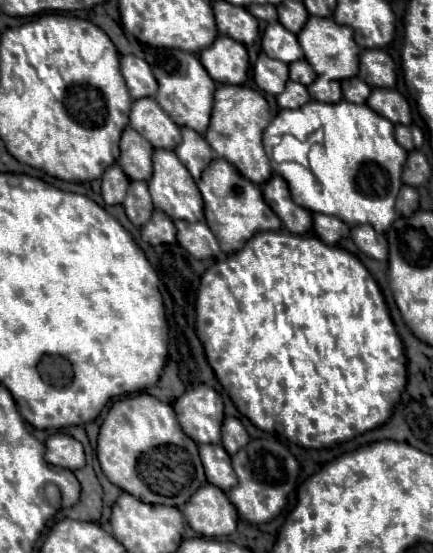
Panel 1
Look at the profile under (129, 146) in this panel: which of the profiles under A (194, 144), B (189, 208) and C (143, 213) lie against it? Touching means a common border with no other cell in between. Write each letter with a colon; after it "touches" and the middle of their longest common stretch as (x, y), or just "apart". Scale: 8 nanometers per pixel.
A: apart
B: touches (151, 165)
C: touches (138, 180)

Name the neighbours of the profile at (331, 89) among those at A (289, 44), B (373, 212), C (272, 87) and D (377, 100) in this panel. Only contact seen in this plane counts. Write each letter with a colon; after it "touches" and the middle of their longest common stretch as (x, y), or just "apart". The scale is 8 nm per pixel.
A: apart
B: touches (326, 101)
C: apart
D: apart

